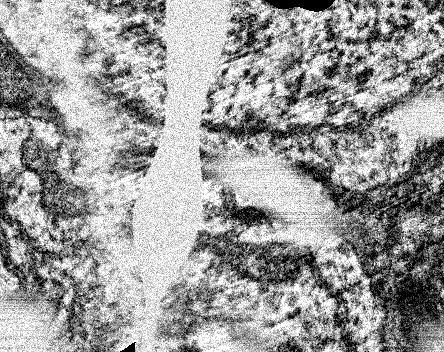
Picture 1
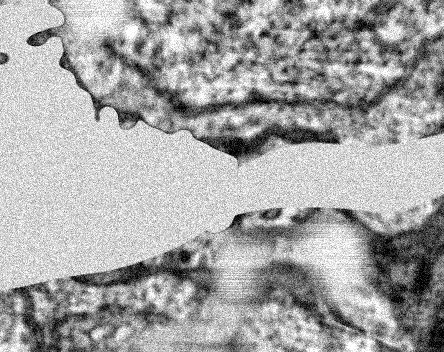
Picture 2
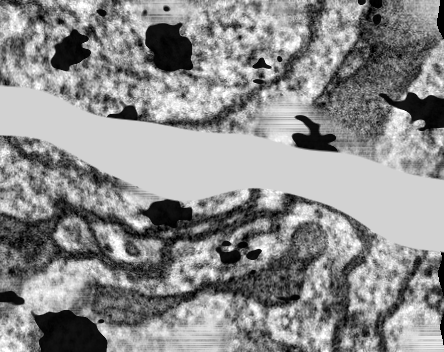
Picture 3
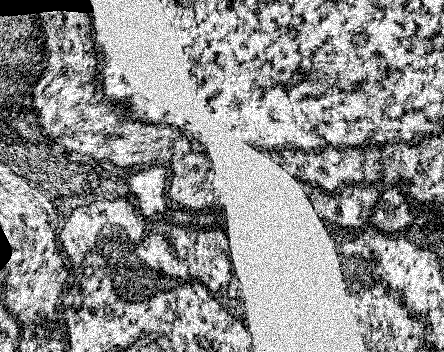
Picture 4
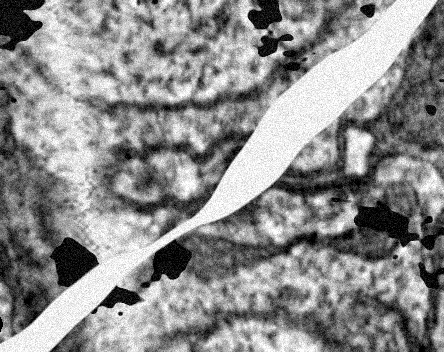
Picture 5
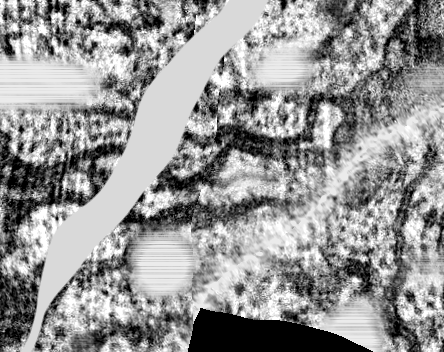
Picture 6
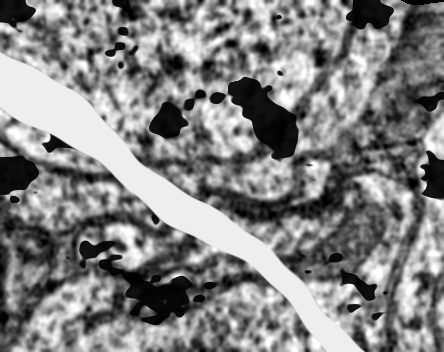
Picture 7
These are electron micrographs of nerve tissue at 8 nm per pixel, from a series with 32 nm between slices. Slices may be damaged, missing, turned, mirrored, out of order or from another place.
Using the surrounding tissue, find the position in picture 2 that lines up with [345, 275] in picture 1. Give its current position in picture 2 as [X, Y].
[367, 316]

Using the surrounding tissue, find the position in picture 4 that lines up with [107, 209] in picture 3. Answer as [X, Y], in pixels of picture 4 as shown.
[355, 175]

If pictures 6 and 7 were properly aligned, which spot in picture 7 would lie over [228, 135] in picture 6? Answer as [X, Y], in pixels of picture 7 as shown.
[214, 197]

